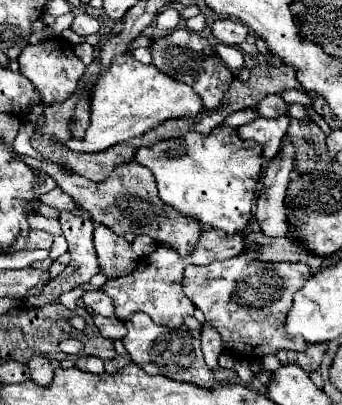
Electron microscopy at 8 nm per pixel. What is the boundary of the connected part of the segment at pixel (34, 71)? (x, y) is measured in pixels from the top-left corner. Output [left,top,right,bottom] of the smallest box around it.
[18,38,86,104]

